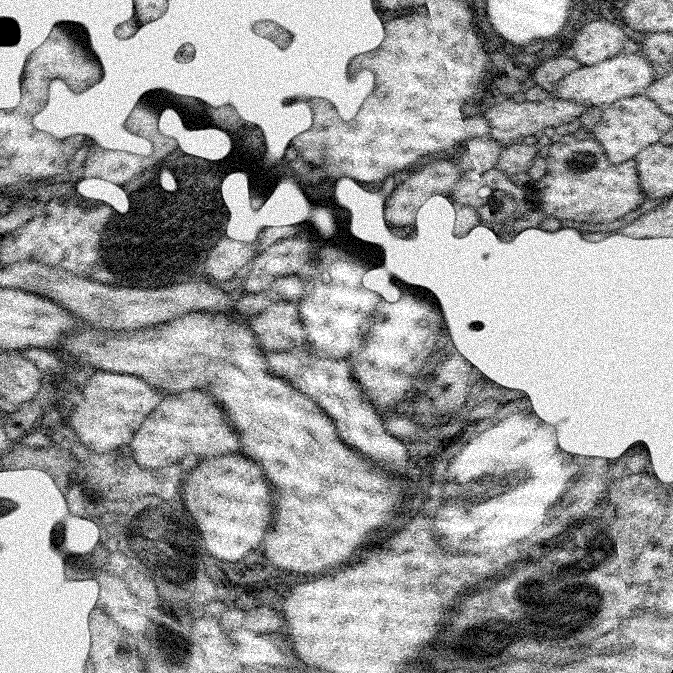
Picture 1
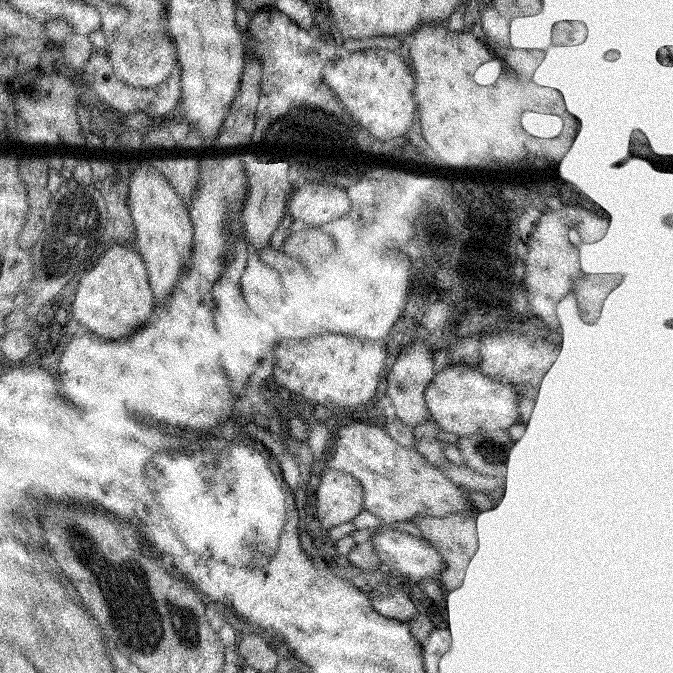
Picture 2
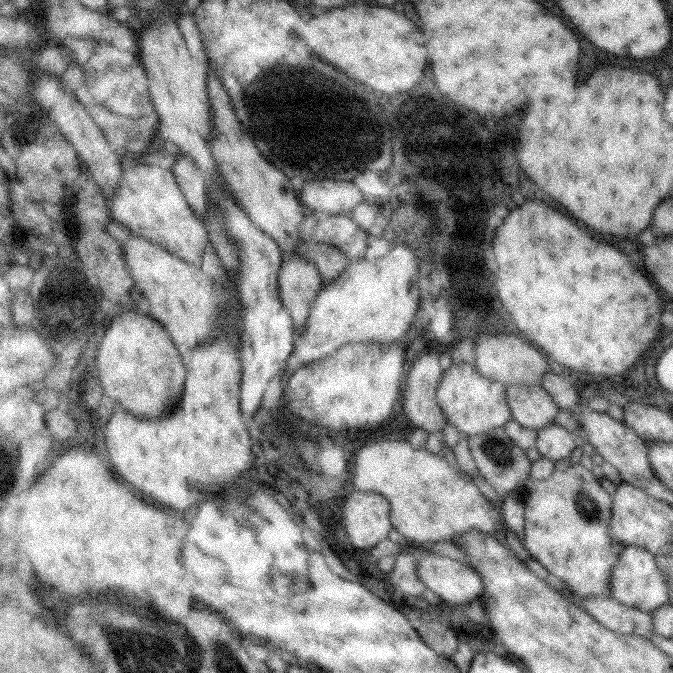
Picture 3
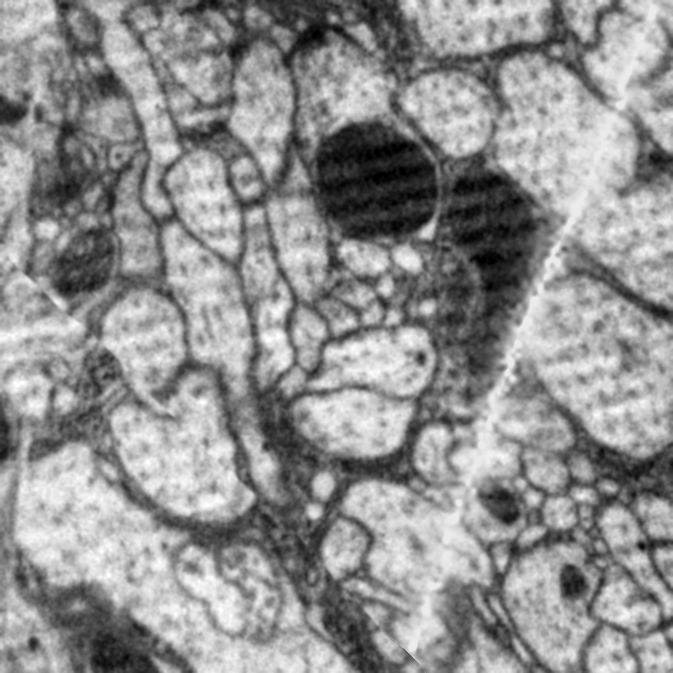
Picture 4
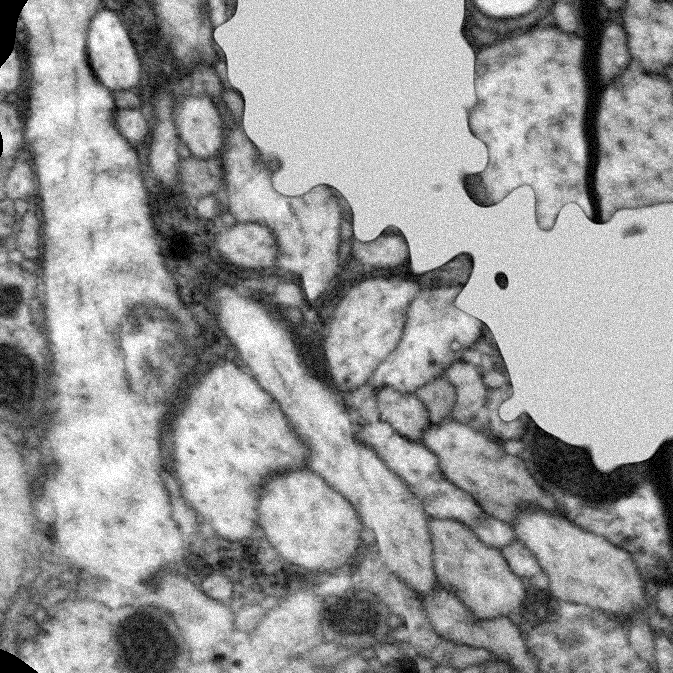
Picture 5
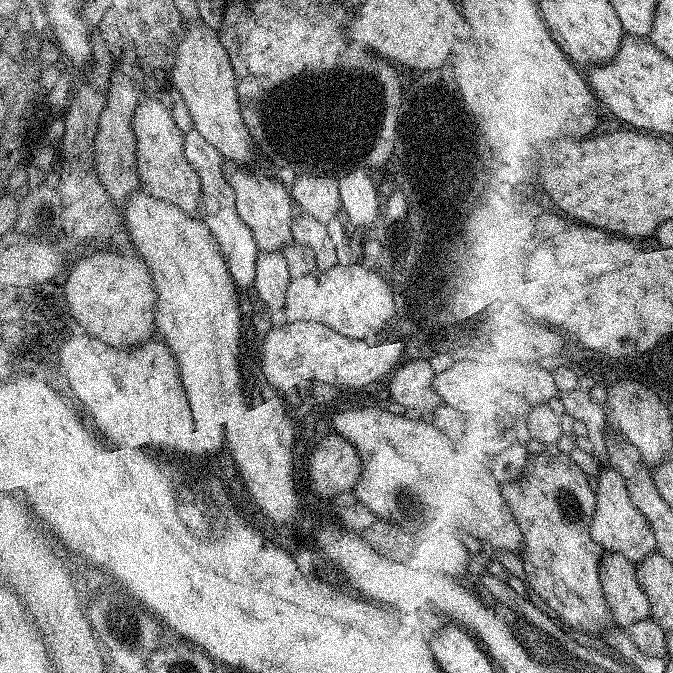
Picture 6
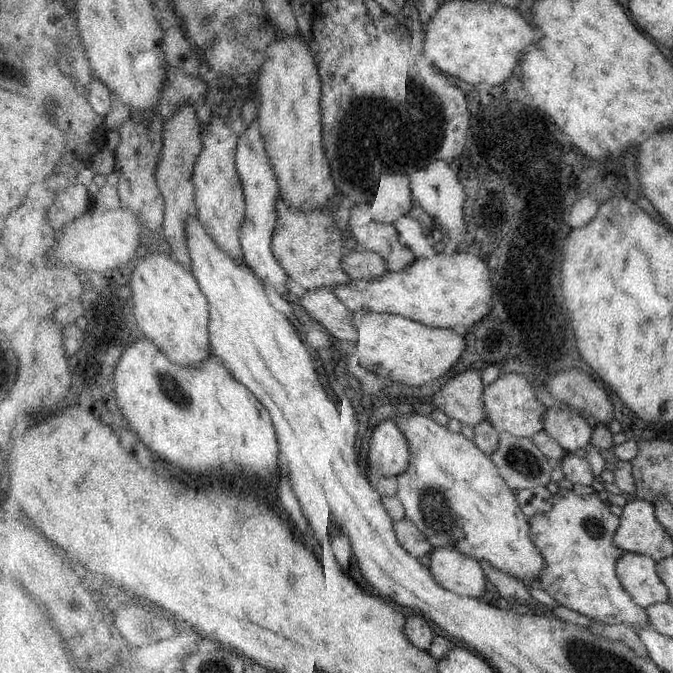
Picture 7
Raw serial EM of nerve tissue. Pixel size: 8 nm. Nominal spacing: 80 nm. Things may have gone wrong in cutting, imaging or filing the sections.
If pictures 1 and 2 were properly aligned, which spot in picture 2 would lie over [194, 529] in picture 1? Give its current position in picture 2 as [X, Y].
[91, 261]

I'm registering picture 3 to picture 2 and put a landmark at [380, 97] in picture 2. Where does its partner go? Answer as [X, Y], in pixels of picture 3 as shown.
[373, 50]

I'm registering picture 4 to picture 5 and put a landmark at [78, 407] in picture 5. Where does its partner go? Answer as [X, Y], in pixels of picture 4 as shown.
[143, 617]

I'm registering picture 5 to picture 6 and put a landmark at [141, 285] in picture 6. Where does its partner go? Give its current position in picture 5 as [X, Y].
[329, 493]

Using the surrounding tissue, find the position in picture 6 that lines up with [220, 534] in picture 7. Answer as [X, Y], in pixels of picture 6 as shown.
[184, 536]

